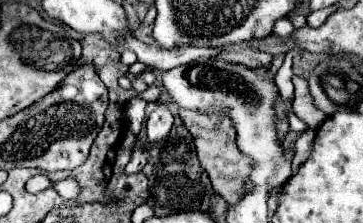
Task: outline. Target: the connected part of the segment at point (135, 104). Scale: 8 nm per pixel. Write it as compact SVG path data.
M140 98L131 99L125 105L124 113L128 119L129 129L138 135L145 121L146 102Z

